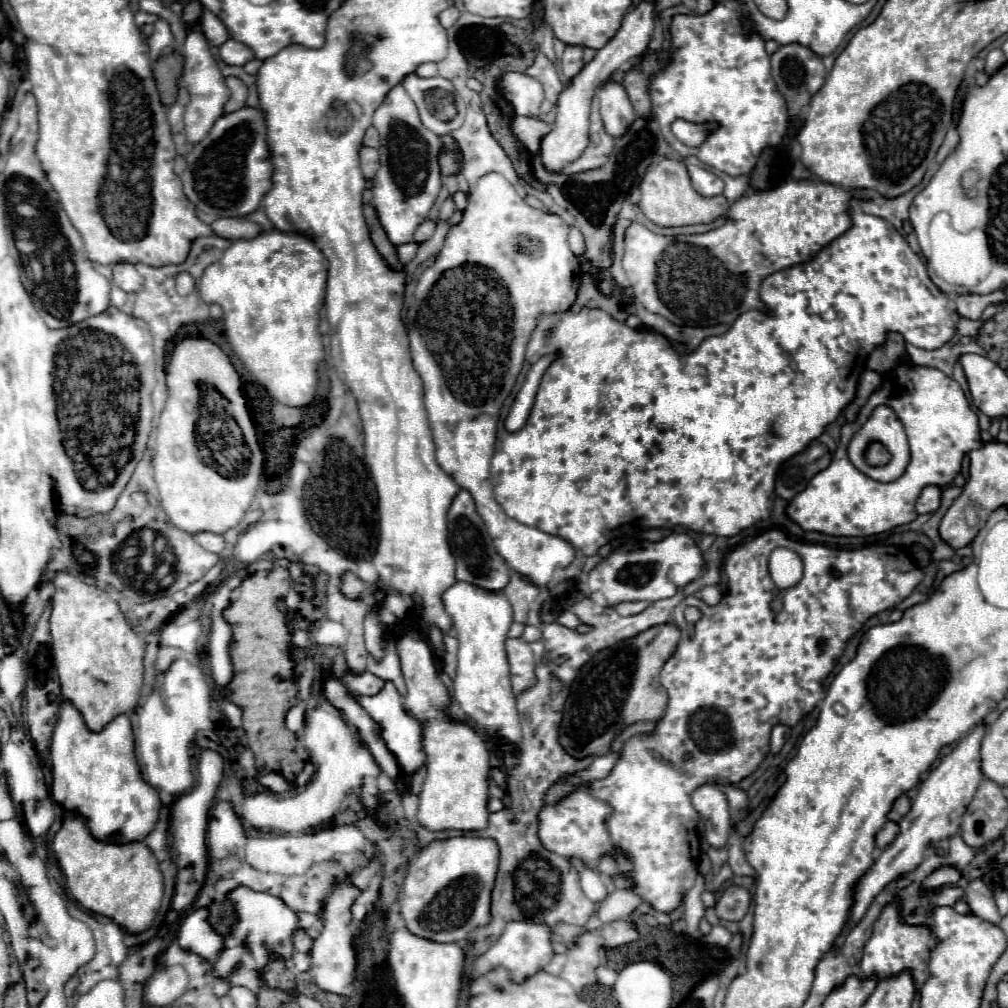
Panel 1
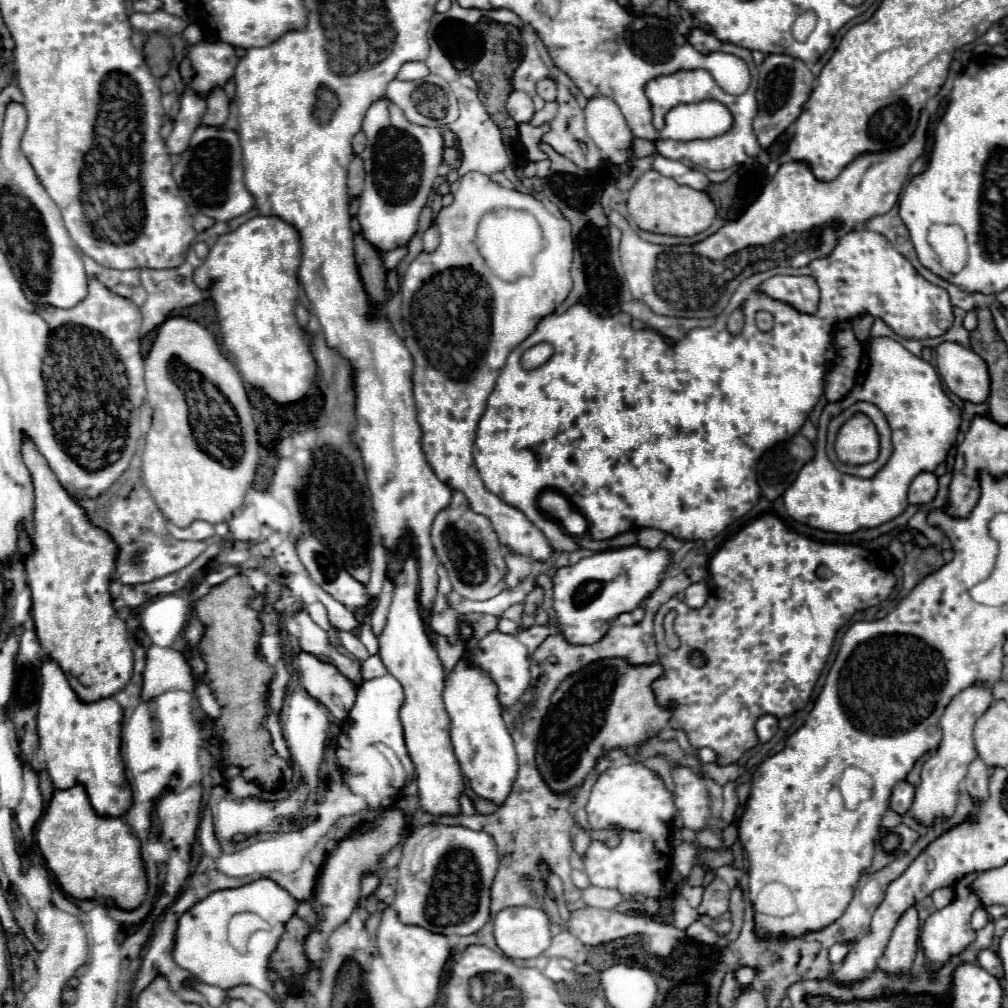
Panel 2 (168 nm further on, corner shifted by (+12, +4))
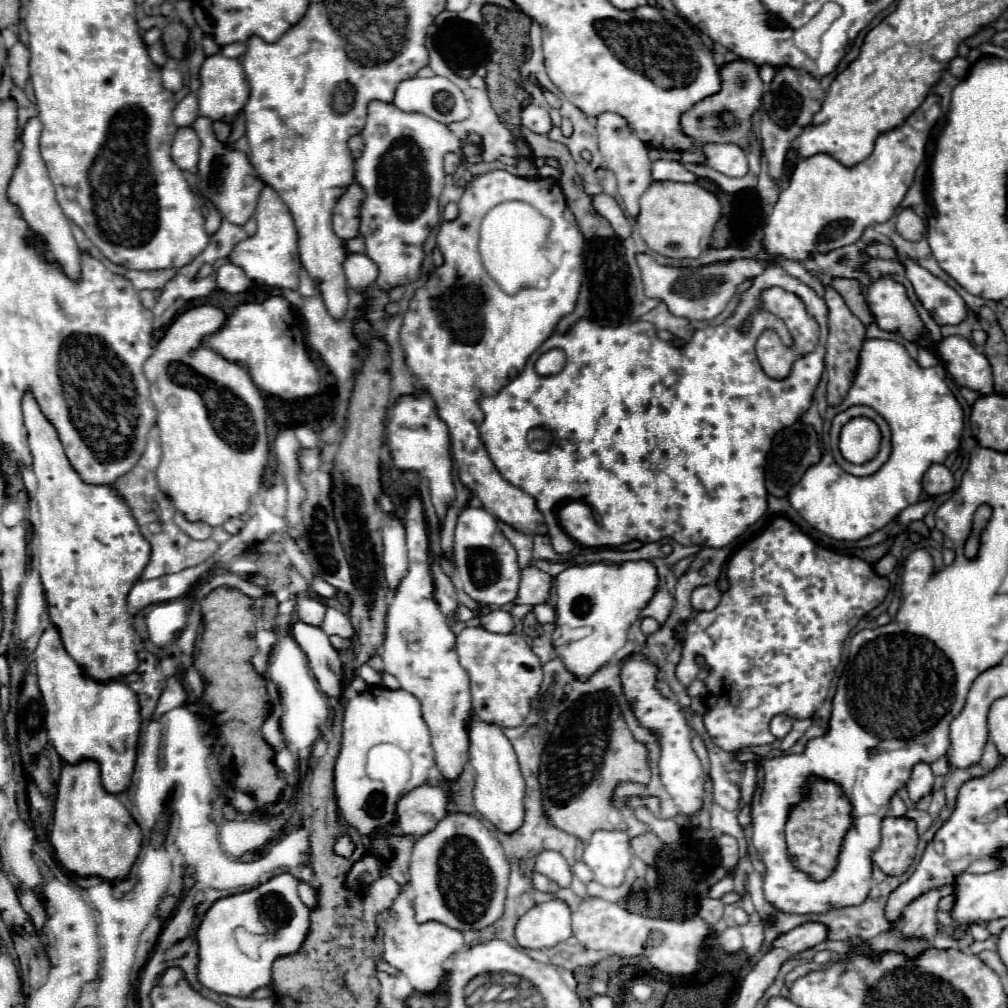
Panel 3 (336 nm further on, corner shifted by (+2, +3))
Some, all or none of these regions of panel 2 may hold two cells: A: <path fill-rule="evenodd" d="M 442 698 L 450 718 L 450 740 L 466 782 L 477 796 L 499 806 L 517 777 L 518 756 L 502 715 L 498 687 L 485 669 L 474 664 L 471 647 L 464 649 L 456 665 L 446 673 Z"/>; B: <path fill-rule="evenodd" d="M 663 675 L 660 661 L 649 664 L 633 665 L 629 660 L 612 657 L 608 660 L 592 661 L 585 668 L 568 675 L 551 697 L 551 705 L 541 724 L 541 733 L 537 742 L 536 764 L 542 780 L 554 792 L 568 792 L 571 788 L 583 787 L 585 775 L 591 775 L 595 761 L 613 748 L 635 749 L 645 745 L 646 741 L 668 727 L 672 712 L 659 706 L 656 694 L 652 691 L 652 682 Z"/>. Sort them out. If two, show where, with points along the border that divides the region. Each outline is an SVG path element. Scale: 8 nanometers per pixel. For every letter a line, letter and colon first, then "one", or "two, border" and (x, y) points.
A: one
B: one

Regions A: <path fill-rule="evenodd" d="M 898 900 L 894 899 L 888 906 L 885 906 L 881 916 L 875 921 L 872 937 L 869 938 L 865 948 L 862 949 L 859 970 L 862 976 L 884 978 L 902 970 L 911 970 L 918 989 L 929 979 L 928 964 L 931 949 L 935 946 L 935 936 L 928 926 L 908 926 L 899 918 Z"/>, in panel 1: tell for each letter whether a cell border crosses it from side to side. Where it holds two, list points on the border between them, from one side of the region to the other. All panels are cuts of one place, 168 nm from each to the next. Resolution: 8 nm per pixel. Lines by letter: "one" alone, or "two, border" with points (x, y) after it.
A: one

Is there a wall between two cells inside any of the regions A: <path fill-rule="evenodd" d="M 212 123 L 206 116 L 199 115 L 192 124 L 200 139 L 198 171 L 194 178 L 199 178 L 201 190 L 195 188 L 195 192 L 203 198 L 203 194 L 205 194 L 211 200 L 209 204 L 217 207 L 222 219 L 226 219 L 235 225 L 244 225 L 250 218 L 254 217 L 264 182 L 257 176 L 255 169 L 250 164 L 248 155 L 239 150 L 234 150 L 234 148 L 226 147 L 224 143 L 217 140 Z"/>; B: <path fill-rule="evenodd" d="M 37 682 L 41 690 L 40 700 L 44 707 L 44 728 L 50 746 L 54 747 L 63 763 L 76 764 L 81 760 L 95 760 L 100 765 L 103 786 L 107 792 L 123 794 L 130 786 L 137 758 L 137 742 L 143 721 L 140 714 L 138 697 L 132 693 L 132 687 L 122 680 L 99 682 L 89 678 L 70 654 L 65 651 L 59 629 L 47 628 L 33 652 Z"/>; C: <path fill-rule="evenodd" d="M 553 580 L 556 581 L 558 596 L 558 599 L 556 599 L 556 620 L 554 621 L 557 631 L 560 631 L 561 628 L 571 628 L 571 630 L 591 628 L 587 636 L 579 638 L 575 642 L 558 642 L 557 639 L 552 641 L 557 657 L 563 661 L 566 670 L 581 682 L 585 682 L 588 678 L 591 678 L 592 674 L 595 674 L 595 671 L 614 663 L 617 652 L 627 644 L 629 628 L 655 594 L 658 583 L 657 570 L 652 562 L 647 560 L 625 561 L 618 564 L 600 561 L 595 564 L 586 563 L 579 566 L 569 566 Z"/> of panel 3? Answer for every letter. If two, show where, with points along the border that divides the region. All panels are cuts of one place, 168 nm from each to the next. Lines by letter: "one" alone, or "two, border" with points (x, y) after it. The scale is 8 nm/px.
A: one
B: one
C: one

